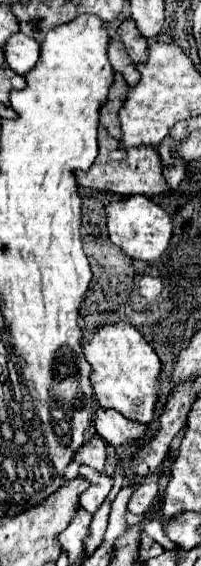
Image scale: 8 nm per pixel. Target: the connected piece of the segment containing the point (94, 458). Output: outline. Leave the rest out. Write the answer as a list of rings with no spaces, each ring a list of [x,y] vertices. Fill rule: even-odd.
[[[100,437],[88,439],[84,443],[84,449],[76,455],[78,463],[84,463],[96,471],[104,471],[106,465],[106,443]]]

